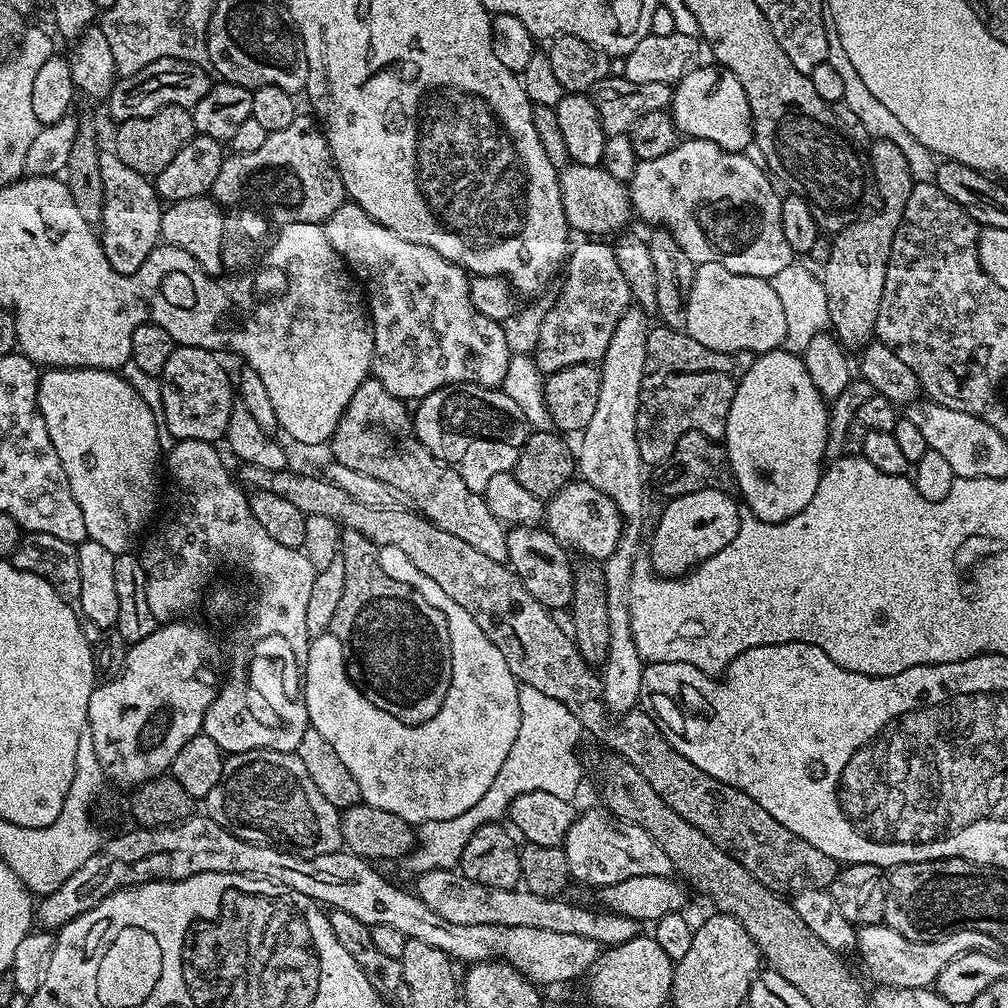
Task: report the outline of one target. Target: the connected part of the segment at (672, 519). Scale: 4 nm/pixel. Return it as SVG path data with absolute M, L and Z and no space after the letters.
M694 490L694 494L671 497L665 504L668 505L665 506L664 513L661 514L660 521L657 522L656 529L652 532L650 559L655 575L679 578L691 572L706 558L718 554L722 546L730 546L730 542L734 542L734 534L738 534L742 508L735 495L722 490Z

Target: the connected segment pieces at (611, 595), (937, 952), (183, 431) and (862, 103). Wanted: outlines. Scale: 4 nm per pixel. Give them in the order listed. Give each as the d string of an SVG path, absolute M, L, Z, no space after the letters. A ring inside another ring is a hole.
M630 306L622 314L614 330L614 338L610 338L610 346L606 346L604 359L598 365L602 382L602 390L598 390L598 410L594 410L594 415L590 417L590 426L584 428L584 441L580 448L578 444L575 453L579 479L611 498L624 521L618 546L602 561L610 640L598 675L602 682L602 699L612 714L630 712L639 705L642 674L646 667L646 661L638 654L638 646L634 646L630 630L628 591L632 567L638 559L636 551L640 548L640 531L644 528L644 476L640 473L642 457L638 454L636 415L646 366L646 338L650 331L648 320L649 317L637 306Z
M881 922L863 925L857 931L856 938L856 952L864 963L865 970L877 980L877 985L885 988L927 988L935 985L940 971L950 962L954 962L954 958L971 952L999 953L1002 948L997 940L990 938L990 934L982 934L982 930L977 928L958 928L936 940L918 942L902 938L898 930Z
M178 346L166 362L166 370L158 377L162 394L164 421L176 440L221 439L230 422L234 407L234 384L216 361L217 353L206 348Z
M835 34L829 35L828 38L826 62L830 66L834 66L834 70L838 70L839 76L842 77L842 86L846 89L843 101L854 110L855 114L858 114L859 121L869 132L871 139L894 142L894 146L898 146L898 150L902 150L907 164L910 165L913 181L931 181L936 175L937 157L926 146L922 146L922 142L918 142L918 138L914 138L914 134L910 134L910 130L906 130L906 126L902 126L902 122L898 122L895 114L890 114L890 110L886 110L886 106L882 106L882 102L878 102L878 98L874 98L874 94L870 94L866 82L862 82L862 78L858 78L858 70L854 70L850 58L846 58L846 50L842 50L842 42Z

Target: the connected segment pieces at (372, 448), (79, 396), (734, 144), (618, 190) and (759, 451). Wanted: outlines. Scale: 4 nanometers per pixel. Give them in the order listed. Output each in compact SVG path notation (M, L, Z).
M374 378L364 381L358 390L354 390L354 398L346 406L338 426L332 434L330 449L331 459L342 466L350 466L350 470L358 470L362 474L370 474L370 478L378 478L381 482L390 482L401 497L404 496L409 505L421 516L437 524L446 534L454 534L454 538L462 538L462 542L474 546L474 550L482 550L494 562L508 564L508 534L505 525L490 514L481 493L470 490L460 475L439 460L416 437L412 426L410 408L386 386L382 386Z
M100 368L47 369L38 386L38 406L50 430L50 442L54 442L54 450L58 450L58 462L62 462L62 470L66 470L70 494L74 494L74 502L78 502L78 510L82 510L88 539L117 554L133 551L132 543L145 535L158 512L156 471L162 468L162 441L150 406L138 398L138 390L134 390L123 375L103 372Z
M701 66L695 72L687 72L686 75L675 85L672 94L670 111L672 121L676 124L676 131L685 137L694 140L714 142L727 152L744 152L753 143L752 115L750 114L750 102L746 98L746 90L742 90L742 82L734 78L732 72L726 72L719 66Z
M569 163L567 168L559 169L560 193L562 194L562 206L566 210L566 222L573 233L584 232L588 238L608 238L619 233L628 224L628 219L633 219L632 204L628 200L628 191L625 181L618 178L610 178L602 166L591 168L581 164Z
M779 347L772 352L761 352L753 360L756 361L745 370L744 376L742 372L739 377L734 402L730 402L722 443L736 479L739 499L746 508L748 503L747 511L767 524L777 524L798 514L798 510L802 510L802 506L806 506L806 502L810 502L818 490L822 465L826 460L824 447L830 443L830 408L825 397L814 386L803 359L797 353Z

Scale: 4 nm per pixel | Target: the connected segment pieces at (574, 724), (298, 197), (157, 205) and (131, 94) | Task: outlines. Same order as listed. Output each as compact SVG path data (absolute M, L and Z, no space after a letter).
M521 687L518 706L518 738L514 738L514 746L510 746L510 754L506 754L506 762L502 762L498 778L490 782L490 790L486 790L486 794L482 794L482 798L478 798L478 802L474 802L470 810L458 814L458 818L426 822L415 829L414 847L406 856L408 868L413 874L436 869L455 869L462 858L466 842L470 842L470 834L474 834L474 830L478 830L478 826L483 824L503 821L508 815L510 802L514 802L518 794L542 790L563 800L577 799L576 791L580 788L580 760L576 757L576 743L582 737L580 720L574 718L574 714L570 714L566 706L562 706L562 702L546 698L542 690Z
M297 115L296 120L290 122L290 126L286 126L286 130L270 132L256 153L225 155L222 170L218 170L218 176L212 183L210 193L212 199L221 206L236 206L241 202L251 202L266 210L267 215L273 221L276 219L277 225L280 226L298 223L323 225L324 221L330 218L330 214L338 210L338 206L346 203L346 193L321 125L311 115L308 116Z
M117 163L116 167L116 184L109 183L106 188L107 195L104 198L104 217L100 219L99 227L102 231L99 233L101 244L104 245L104 253L110 262L110 266L118 274L133 276L140 271L142 262L150 258L150 254L161 243L160 238L160 214L162 211L162 201L156 194L156 185L151 179L134 170L130 166Z
M174 58L150 62L150 66L138 70L138 74L120 76L115 81L112 92L106 99L108 112L113 116L113 121L119 122L130 118L146 118L166 106L182 106L190 110L209 90L209 73L204 71L201 65Z

